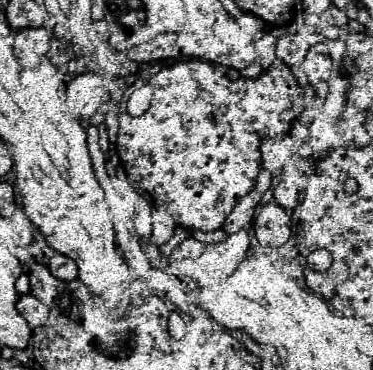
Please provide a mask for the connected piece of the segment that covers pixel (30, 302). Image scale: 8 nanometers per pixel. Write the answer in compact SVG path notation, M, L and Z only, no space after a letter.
M31 293L19 297L19 301L17 301L17 311L25 317L25 321L29 323L29 327L31 327L33 331L47 325L49 311L47 311L47 307L45 307L37 297L33 297Z

